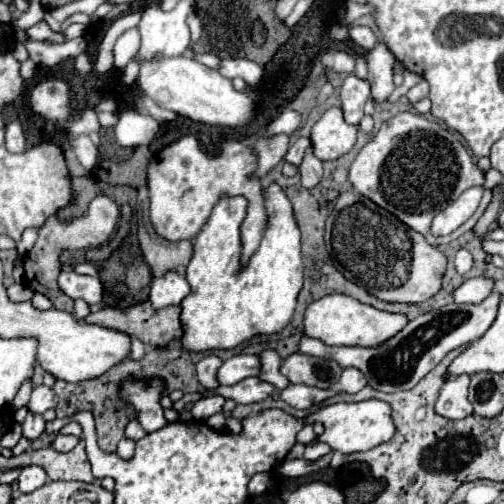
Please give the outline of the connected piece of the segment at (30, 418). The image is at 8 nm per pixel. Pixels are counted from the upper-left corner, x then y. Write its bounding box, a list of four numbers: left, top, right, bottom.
[22,410,44,440]

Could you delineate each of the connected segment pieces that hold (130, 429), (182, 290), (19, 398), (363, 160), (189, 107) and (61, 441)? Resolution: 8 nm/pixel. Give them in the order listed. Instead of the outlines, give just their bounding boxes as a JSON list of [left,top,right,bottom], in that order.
[[124,420,146,440],[150,272,190,310],[12,380,32,410],[348,112,492,246],[136,56,256,126],[52,434,80,452]]

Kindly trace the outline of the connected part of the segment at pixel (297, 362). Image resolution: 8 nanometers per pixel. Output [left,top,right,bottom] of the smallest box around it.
[280,354,342,388]

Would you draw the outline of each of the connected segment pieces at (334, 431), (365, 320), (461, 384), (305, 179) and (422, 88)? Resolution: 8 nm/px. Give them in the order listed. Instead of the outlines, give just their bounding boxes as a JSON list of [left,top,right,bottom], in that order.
[[306,400,394,454],[304,294,408,346],[434,376,472,420],[300,148,322,188],[406,80,428,104]]

